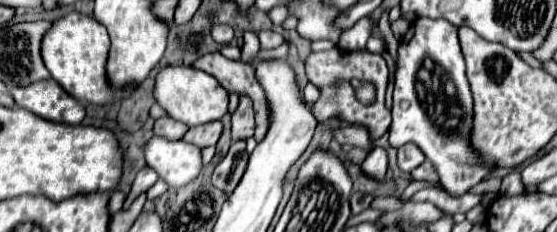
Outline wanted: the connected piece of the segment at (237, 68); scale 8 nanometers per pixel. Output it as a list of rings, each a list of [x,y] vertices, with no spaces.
[[[219,51],[199,57],[193,63],[193,67],[213,75],[217,81],[221,81],[221,85],[227,91],[237,91],[239,95],[245,93],[253,99],[255,121],[257,121],[253,137],[255,137],[255,141],[263,141],[265,133],[269,131],[269,101],[255,77],[255,67],[245,65],[243,61],[229,61]]]

